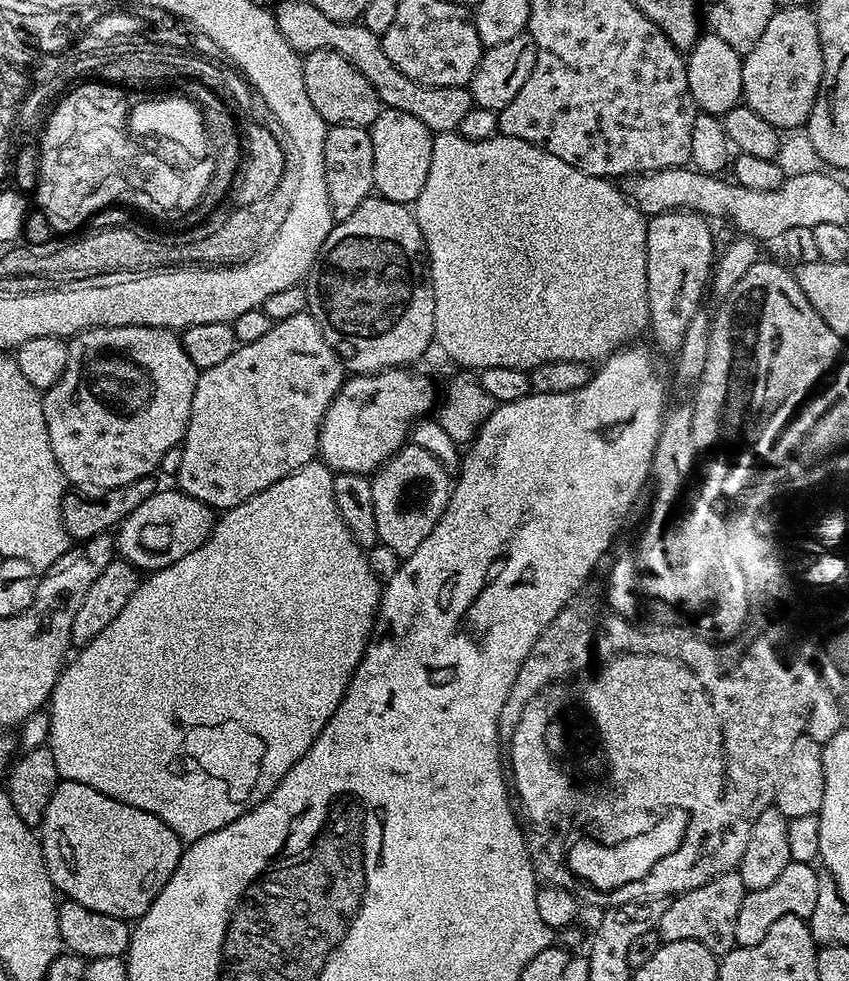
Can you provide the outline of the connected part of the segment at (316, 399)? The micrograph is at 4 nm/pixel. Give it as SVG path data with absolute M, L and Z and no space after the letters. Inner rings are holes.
M308 311L275 321L270 334L258 338L258 342L237 346L230 358L203 369L194 386L194 402L190 402L188 428L182 441L182 466L178 466L174 477L175 483L180 483L179 491L198 498L210 509L227 510L254 498L266 486L282 482L286 474L313 463L320 447L320 423L345 379L344 361L326 342Z

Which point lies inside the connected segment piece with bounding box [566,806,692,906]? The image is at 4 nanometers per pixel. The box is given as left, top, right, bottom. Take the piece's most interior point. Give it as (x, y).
(611, 874)

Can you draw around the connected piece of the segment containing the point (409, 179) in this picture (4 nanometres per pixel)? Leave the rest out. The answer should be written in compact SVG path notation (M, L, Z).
M383 107L370 126L370 134L374 146L375 191L388 201L413 205L426 184L434 133L418 118L411 117L402 110Z

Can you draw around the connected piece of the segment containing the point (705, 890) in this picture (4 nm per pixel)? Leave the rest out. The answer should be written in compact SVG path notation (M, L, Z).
M735 871L723 872L696 889L672 896L658 925L661 941L666 944L687 940L702 942L702 946L716 957L724 956L731 948L737 947L734 926L738 922L738 909L742 907L745 891L740 873Z

